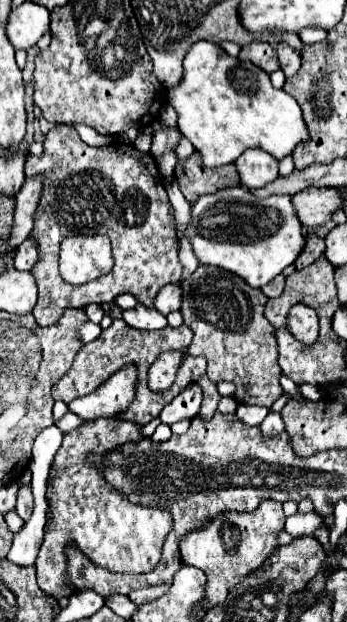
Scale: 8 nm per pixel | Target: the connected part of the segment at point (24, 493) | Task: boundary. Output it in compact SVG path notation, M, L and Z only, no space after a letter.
M21 489L17 495L17 513L23 521L27 521L27 517L31 517L31 509L33 509L33 495L31 489Z

